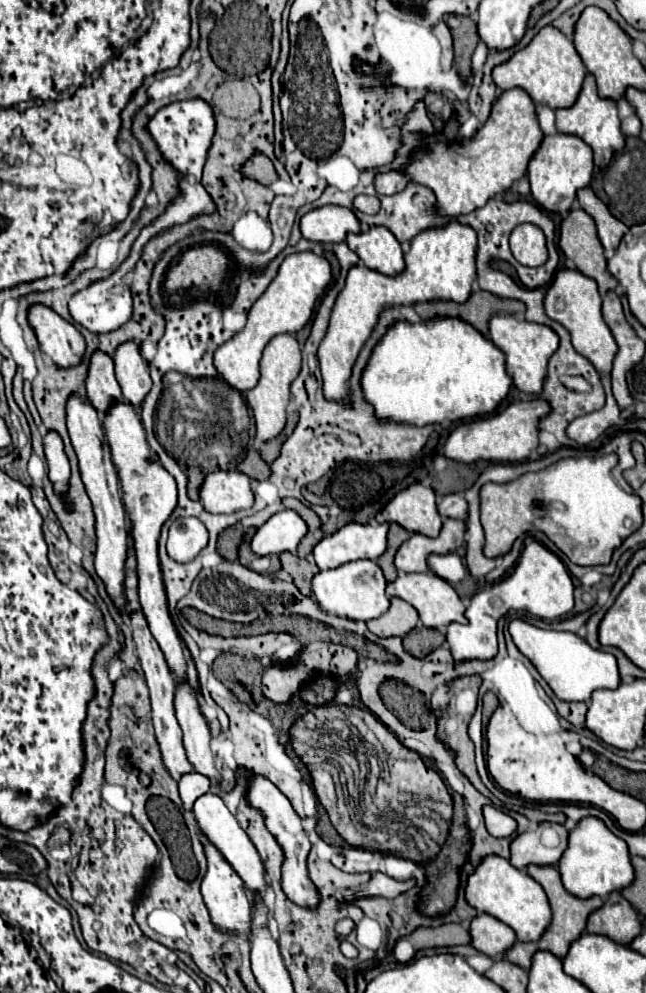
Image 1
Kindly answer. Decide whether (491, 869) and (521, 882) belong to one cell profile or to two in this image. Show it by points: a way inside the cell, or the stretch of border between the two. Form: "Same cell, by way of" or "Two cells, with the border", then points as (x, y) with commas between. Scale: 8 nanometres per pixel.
Same cell, by way of (505, 879)

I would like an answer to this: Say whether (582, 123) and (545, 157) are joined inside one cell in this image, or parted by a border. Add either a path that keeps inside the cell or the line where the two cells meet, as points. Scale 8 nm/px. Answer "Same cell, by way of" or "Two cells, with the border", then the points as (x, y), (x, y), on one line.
Two cells, with the border (558, 132), (576, 135), (578, 138), (583, 139), (593, 150), (594, 168), (596, 170)

